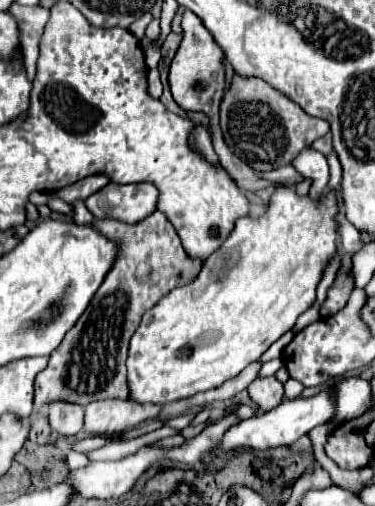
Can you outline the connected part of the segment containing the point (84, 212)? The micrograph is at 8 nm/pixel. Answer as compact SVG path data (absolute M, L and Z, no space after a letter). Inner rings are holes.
M83 201L79 203L73 203L73 209L75 209L75 223L77 225L91 225L93 223L93 215L89 213L89 209L83 205Z

